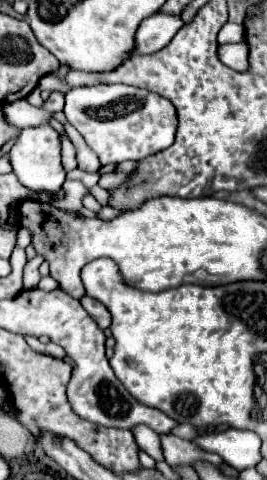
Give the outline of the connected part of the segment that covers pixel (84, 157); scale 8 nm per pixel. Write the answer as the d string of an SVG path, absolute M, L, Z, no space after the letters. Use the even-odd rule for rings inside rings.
M67 124L65 130L67 130L67 136L69 136L69 140L71 140L71 144L73 144L75 152L77 152L77 166L81 170L87 170L87 172L97 172L97 168L99 168L97 166L99 164L97 156L91 154L91 150L87 148L87 144L83 142L83 138L77 134L77 130L71 124Z

